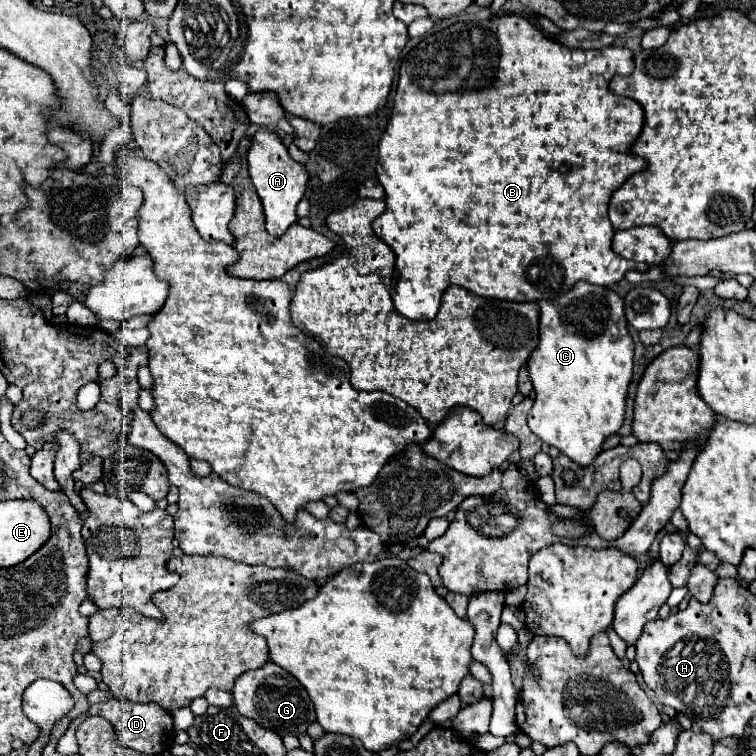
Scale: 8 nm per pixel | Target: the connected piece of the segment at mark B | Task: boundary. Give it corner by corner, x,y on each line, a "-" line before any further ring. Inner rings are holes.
518,14
492,16
492,18
486,18
486,20
464,20
464,22
452,24
452,26
448,26
448,28
440,30
440,32
434,32
434,34
422,38
422,40
404,56
404,60
402,60
402,64
400,64
400,70
398,70
400,86
396,88
392,116
390,116
390,120
388,120
388,126
386,126
382,138
380,138
380,142
378,142
378,150
380,150
378,162
380,162
380,166
376,166
376,178
378,178
378,182
380,182
382,188
384,188
384,194
386,194
386,210
388,210
388,212
384,210
384,214
378,216
378,218
372,222
374,234
376,234
380,240
384,240
384,242
392,248
392,252
396,254
396,266
394,266
396,272
394,272
392,300
394,300
396,310
398,310
404,318
408,318
408,320
432,320
439,310
444,290
446,290
450,284
460,284
462,288
474,292
476,296
486,296
486,298
496,298
496,300
510,300
510,302
538,302
538,300
554,300
554,298
566,294
566,292
568,292
576,282
580,282
580,280
584,280
584,282
588,282
588,284
610,286
610,284
620,282
620,280
626,276
626,272
630,272
630,270
622,270
624,260
622,260
620,256
618,256
618,268
616,268
616,270
608,270
610,264
612,264
614,258
616,258
616,254
614,254
612,248
610,248
612,236
614,236
614,228
612,228
612,224
610,224
610,220
608,220
608,200
610,200
612,192
618,190
618,188
626,182
628,176
632,176
634,172
640,172
640,170
646,168
646,162
644,162
642,158
636,158
636,156
630,154
630,146
634,144
634,140
638,138
638,134
640,134
640,130
642,130
642,126
644,126
644,110
642,110
642,106
640,106
636,100
632,100
632,98
622,98
622,96
612,94
612,92
608,90
608,82
610,82
612,76
616,76
616,74
630,74
632,70
634,70
634,56
632,56
632,52
630,52
628,48
622,48
622,46
604,46
604,48
600,48
600,50
586,51
581,48
568,48
568,46
560,44
558,40
554,40
554,38
542,34
534,24
530,24
526,18
522,18
522,16
518,16
-
562,164
570,166
570,168
574,170
574,174
560,174
560,166
562,166

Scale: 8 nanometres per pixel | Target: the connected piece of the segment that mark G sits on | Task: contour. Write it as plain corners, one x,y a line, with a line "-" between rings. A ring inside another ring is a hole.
266,662
262,668
244,672
236,680
232,696
242,716
256,720
262,728
268,728
280,736
304,734
306,728
316,720
314,706
308,698
308,692
300,686
296,678
292,678
284,668
276,666
274,662

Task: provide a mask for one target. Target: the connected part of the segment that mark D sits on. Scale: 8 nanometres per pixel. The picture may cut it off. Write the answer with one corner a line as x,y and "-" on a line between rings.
110,698
106,702
92,704
86,714
106,718
114,726
120,744
130,746
130,748
134,748
134,750
138,750
142,754
162,754
164,750
168,750
174,744
174,734
176,732
174,732
172,716
154,702
150,702
150,704
134,704
130,700

